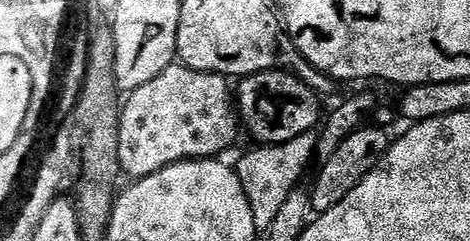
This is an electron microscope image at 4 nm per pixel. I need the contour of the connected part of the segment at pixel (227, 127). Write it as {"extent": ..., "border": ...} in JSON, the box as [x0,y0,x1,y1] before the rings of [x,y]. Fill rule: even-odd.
{"extent":[120,61,240,181],"border":[[[175,61],[170,64],[168,69],[164,69],[164,73],[160,73],[160,77],[152,77],[152,81],[148,81],[148,85],[140,85],[140,89],[129,92],[125,96],[122,105],[122,116],[120,117],[120,165],[122,166],[123,172],[131,180],[137,181],[148,177],[152,173],[156,173],[160,169],[170,167],[174,163],[189,161],[191,159],[213,159],[221,156],[221,151],[226,151],[233,145],[234,138],[238,135],[238,127],[240,131],[240,119],[236,114],[236,99],[232,94],[232,83],[231,87],[230,83],[231,80],[225,75],[204,73],[191,67],[183,67],[181,62]]]}

